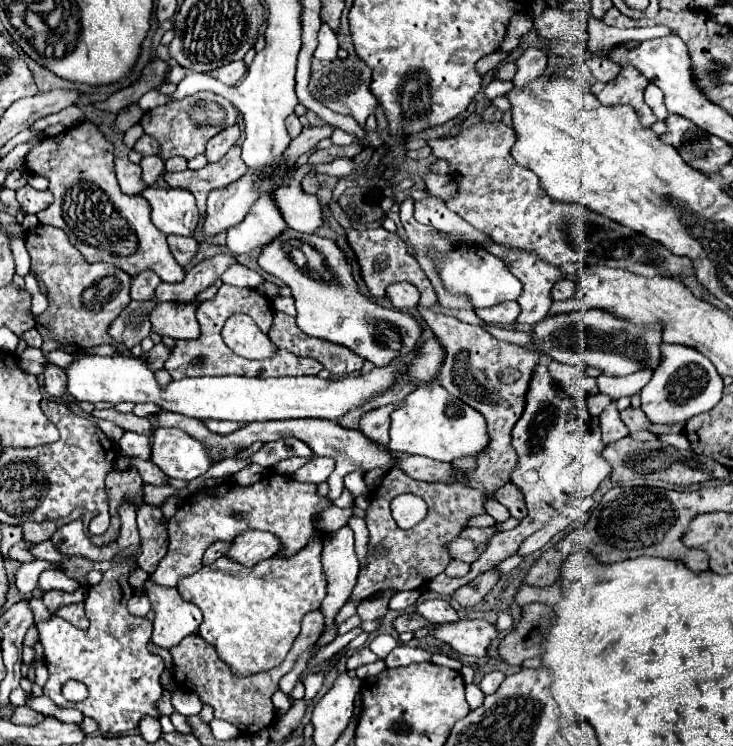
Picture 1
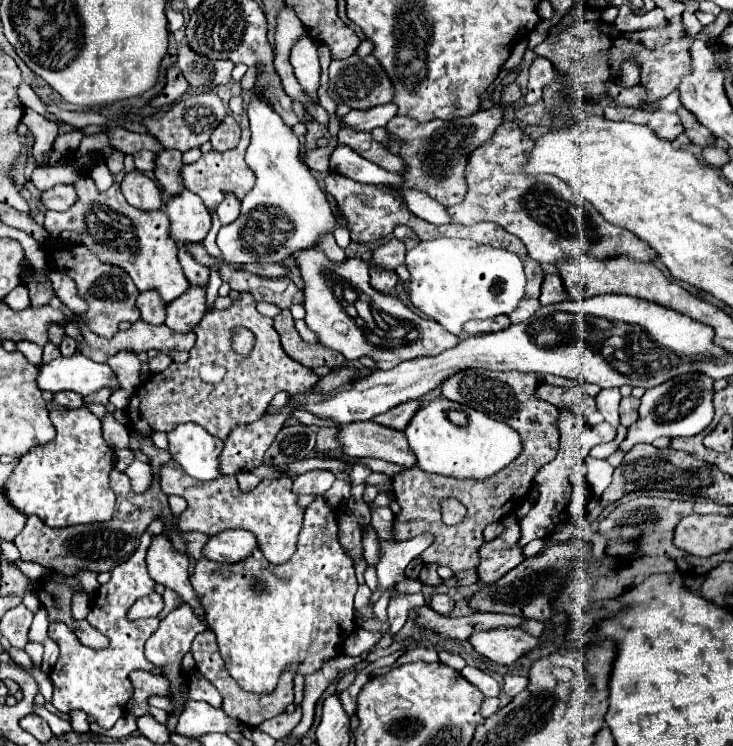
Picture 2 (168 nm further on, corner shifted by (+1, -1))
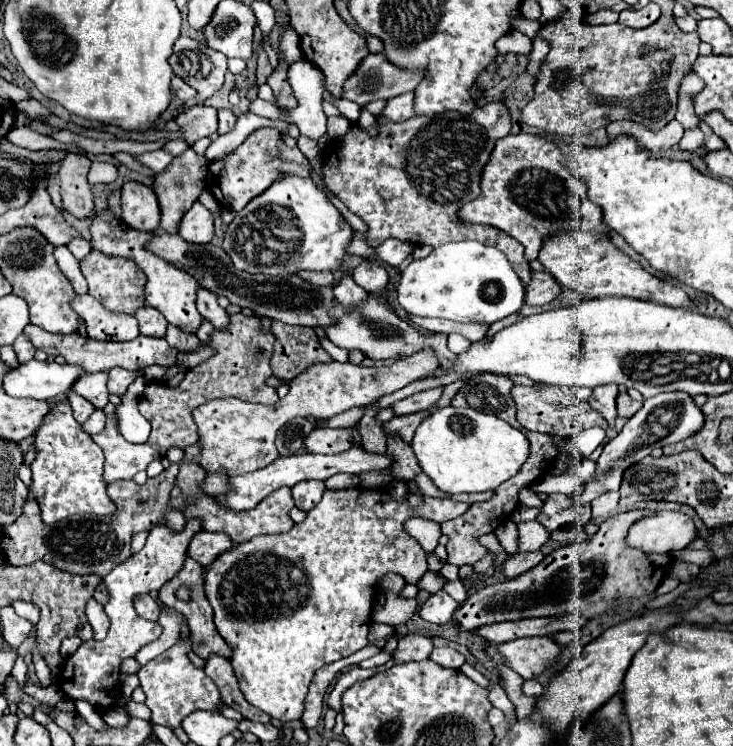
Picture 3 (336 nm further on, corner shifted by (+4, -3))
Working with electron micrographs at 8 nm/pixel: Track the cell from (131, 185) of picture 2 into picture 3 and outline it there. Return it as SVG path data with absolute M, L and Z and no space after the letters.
M127 181L121 187L123 221L137 231L155 231L159 227L159 205L155 191L143 183Z

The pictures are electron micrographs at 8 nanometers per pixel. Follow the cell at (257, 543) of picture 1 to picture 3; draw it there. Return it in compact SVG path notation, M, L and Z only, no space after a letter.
M199 531L191 539L187 555L191 559L195 559L197 563L201 563L201 565L209 565L209 563L213 563L213 559L227 553L231 547L233 547L233 541L231 541L231 537L227 533Z

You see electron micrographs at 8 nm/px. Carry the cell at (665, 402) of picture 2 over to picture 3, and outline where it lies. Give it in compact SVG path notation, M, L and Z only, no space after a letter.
M667 393L667 395L655 395L651 399L645 399L643 407L623 425L619 435L611 439L605 447L601 457L597 459L597 485L587 483L577 495L577 505L589 505L597 495L605 491L617 491L621 485L621 475L625 467L641 461L645 455L653 451L653 447L665 447L677 441L683 441L687 437L697 435L705 425L705 415L695 405L693 397L687 393Z

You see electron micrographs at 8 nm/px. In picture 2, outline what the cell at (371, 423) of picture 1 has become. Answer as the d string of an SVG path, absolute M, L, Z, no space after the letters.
M408 401L408 403L400 403L396 407L392 407L388 413L384 415L376 415L374 421L376 423L382 423L382 425L388 425L392 429L398 429L402 431L408 421L412 421L412 413L416 413L416 409L420 409L420 401Z

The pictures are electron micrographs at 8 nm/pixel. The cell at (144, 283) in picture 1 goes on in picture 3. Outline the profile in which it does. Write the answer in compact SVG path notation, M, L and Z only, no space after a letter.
M145 305L135 313L135 317L139 321L139 333L141 335L165 337L165 329L167 329L169 323L165 323L165 317L157 309Z

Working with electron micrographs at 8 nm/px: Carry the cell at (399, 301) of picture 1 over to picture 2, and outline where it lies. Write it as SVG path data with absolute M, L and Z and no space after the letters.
M370 269L370 285L380 291L380 293L392 293L392 289L396 287L398 275L394 271L386 271L386 269Z

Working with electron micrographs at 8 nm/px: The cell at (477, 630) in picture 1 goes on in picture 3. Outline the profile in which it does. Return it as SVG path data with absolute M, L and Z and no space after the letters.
M525 637L497 645L497 653L523 679L533 679L545 665L553 663L561 647L551 637Z

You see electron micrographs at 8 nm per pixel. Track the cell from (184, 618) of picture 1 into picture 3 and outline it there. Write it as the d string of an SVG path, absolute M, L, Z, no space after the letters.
M179 637L179 641L171 649L167 649L159 657L151 659L137 673L139 681L141 681L141 689L147 695L145 705L153 711L151 721L157 725L165 725L165 727L175 729L181 725L181 719L187 717L189 713L193 713L197 709L215 711L221 705L219 691L217 691L215 683L211 683L211 679L205 675L203 669L197 669L189 661L189 655L187 655L189 651L191 651L191 639Z

